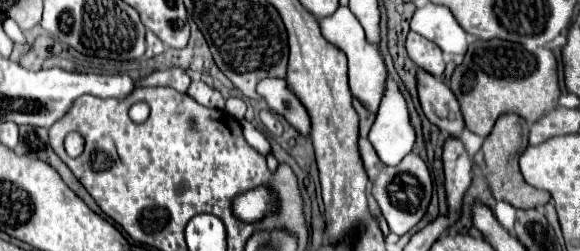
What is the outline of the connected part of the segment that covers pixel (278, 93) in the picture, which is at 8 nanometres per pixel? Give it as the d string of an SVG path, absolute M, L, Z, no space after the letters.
M264 78L258 82L256 92L266 100L270 110L284 116L302 136L310 136L310 116L300 98L288 88L284 78Z

